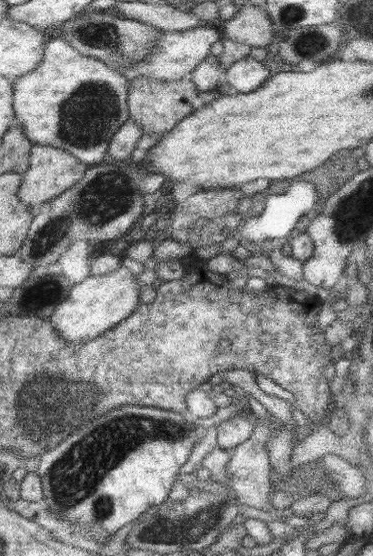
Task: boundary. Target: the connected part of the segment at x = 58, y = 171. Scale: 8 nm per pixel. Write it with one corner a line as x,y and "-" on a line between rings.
32,146
29,168
22,174
21,185
17,192
17,197
21,199
21,203
29,205
33,210
37,210
43,203
55,199
57,195
61,195
81,180
89,167
80,163
74,156
69,151
57,149
57,147

